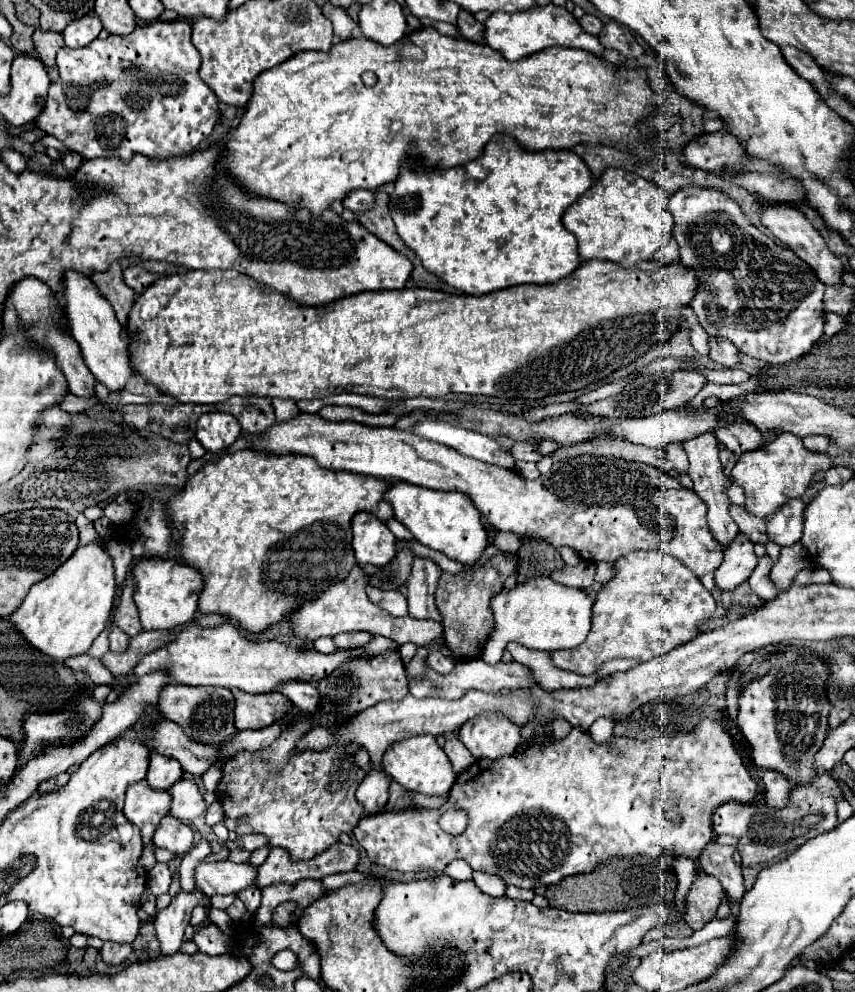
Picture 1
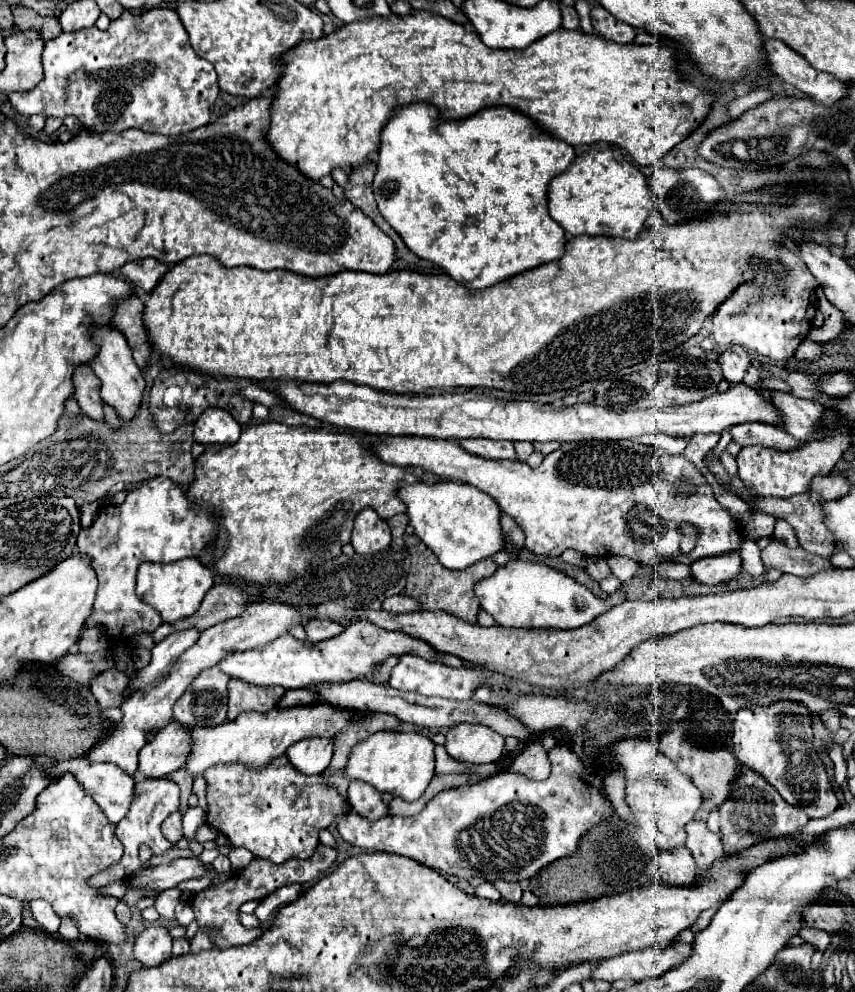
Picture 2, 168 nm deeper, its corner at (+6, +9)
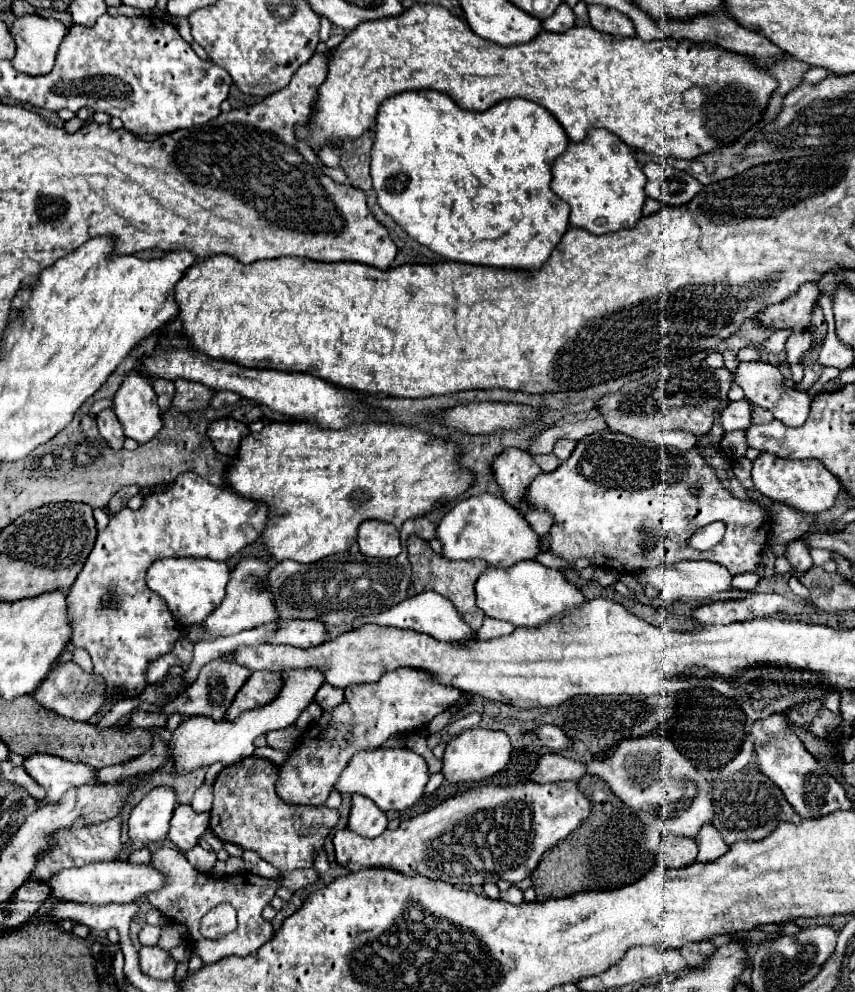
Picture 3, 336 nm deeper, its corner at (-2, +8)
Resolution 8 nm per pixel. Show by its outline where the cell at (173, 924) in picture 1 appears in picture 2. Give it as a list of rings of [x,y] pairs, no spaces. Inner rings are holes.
[[[156,923],[144,929],[134,943],[134,957],[144,967],[154,967],[172,957],[172,937],[166,925]]]

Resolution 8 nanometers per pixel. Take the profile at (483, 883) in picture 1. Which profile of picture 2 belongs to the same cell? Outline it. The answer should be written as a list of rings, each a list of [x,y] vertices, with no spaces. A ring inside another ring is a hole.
[[[486,881],[486,883],[482,883],[482,885],[478,885],[476,887],[476,891],[474,891],[474,895],[476,897],[480,897],[480,899],[490,899],[490,901],[500,901],[500,893],[496,891],[496,887],[490,883],[490,881]]]

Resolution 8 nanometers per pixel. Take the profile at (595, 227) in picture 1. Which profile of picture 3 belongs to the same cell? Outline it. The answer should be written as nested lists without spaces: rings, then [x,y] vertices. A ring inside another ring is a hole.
[[[592,128],[586,140],[570,142],[550,170],[552,192],[570,206],[570,226],[584,228],[592,234],[608,234],[626,226],[634,228],[640,220],[646,200],[646,176],[630,148],[616,134]]]

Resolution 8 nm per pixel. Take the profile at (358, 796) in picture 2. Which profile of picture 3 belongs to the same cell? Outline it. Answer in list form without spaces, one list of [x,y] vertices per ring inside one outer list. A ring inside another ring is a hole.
[[[352,796],[348,830],[364,838],[376,838],[386,830],[386,824],[388,824],[386,814],[380,808],[376,808],[372,800],[366,800],[366,796]]]

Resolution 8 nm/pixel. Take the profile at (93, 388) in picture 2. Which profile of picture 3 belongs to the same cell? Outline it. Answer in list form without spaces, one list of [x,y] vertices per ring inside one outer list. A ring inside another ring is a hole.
[[[104,410],[96,416],[96,420],[98,420],[98,428],[100,428],[100,434],[106,440],[106,444],[112,450],[122,450],[126,436],[124,436],[124,430],[122,430],[116,414],[112,410]]]

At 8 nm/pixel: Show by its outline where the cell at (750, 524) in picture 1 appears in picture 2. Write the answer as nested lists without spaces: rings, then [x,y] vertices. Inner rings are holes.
[[[770,537],[768,547],[762,549],[762,561],[766,569],[778,569],[782,573],[790,573],[798,577],[810,577],[822,569],[830,569],[828,559],[812,555],[802,547],[790,549],[786,543],[780,543],[774,537]]]

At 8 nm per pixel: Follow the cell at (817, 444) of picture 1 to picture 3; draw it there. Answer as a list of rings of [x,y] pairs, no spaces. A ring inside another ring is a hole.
[[[740,362],[736,374],[734,374],[734,384],[738,384],[746,398],[760,406],[760,408],[766,408],[774,414],[776,420],[780,420],[784,426],[802,426],[808,418],[808,412],[810,412],[810,396],[806,392],[798,392],[798,390],[790,390],[784,386],[784,376],[782,372],[776,368],[776,366],[770,366],[770,364],[764,364],[764,362]]]

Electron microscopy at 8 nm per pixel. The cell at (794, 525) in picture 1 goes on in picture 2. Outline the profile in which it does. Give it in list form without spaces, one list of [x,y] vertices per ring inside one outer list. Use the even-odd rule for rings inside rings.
[[[776,519],[776,527],[774,527],[774,533],[772,533],[776,539],[784,541],[788,547],[798,547],[798,539],[794,535],[794,529],[782,521],[782,519]]]

